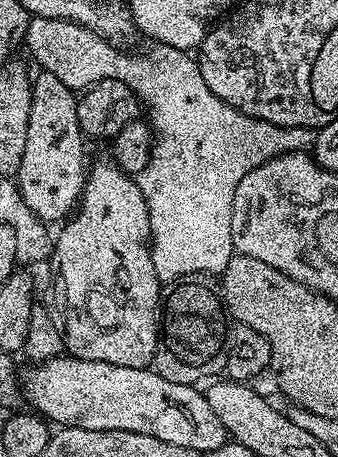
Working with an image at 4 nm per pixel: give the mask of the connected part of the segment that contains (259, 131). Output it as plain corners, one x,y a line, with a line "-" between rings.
33,16
29,19
28,29
24,35
23,43
28,44
28,52
37,60
39,67
43,71
54,74
55,77
63,83
63,85
80,90
85,87
84,76
92,76
91,78
99,78
101,80
117,80
123,84
128,84
130,90
134,90
140,97
143,107
146,109
147,119
150,121
150,127
154,133
154,143
152,145
152,157
146,167
138,173
138,183
140,189
144,191
144,195
148,197
148,211
152,214
152,261
154,262
154,270
158,274
158,278
162,282
175,282
186,276
199,276
201,274
222,274
226,270
226,266
230,262
230,258
234,254
232,246
232,211
234,210
234,194
239,190
240,185
249,179
248,171
251,168
256,170
263,169
267,160
272,160
275,156
285,156
287,152
302,152
311,149
316,143
316,132
310,128
302,126
290,126
283,128
282,126
274,126
274,122
266,122
259,120
253,116
242,114
234,106
230,106
226,102
222,102
218,98
218,94
214,94
214,90
210,90
210,86
206,86
206,82
200,73
199,63
195,59
192,60
187,51
179,48
164,48
156,50
153,56
135,56
132,52
123,52
123,47
117,46
113,41
108,40
105,36
100,36
96,32
91,32
89,28
83,28
80,24
75,24
69,20
59,20
58,18
42,18
41,16

